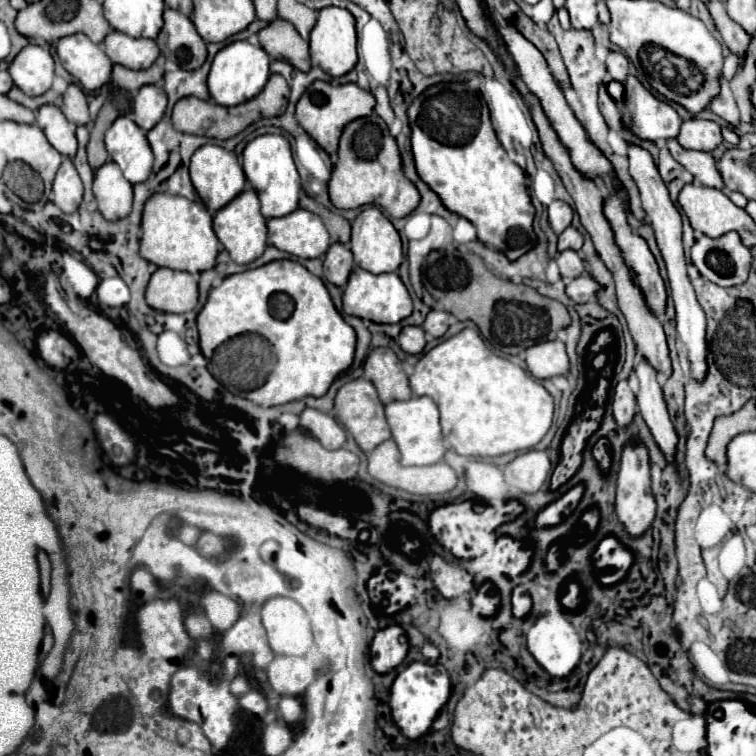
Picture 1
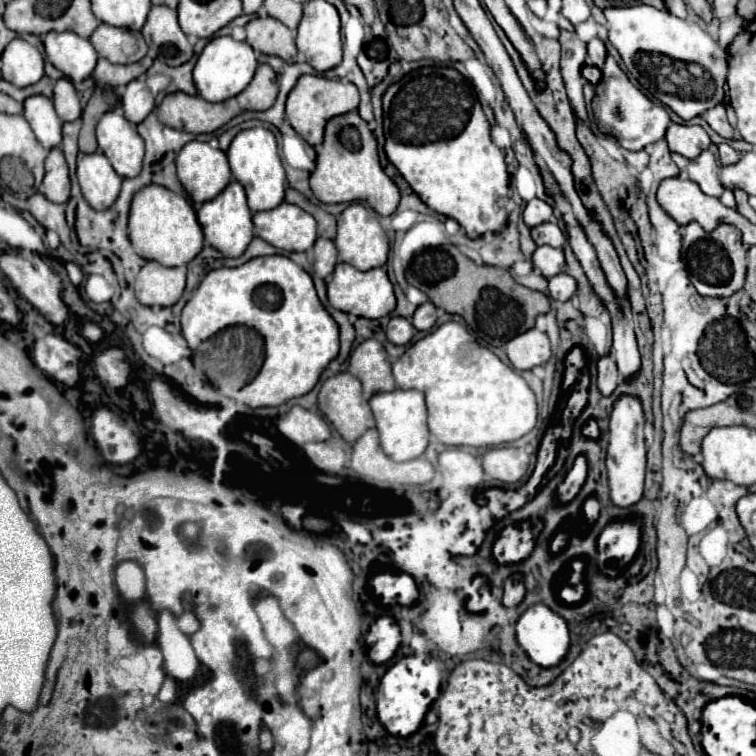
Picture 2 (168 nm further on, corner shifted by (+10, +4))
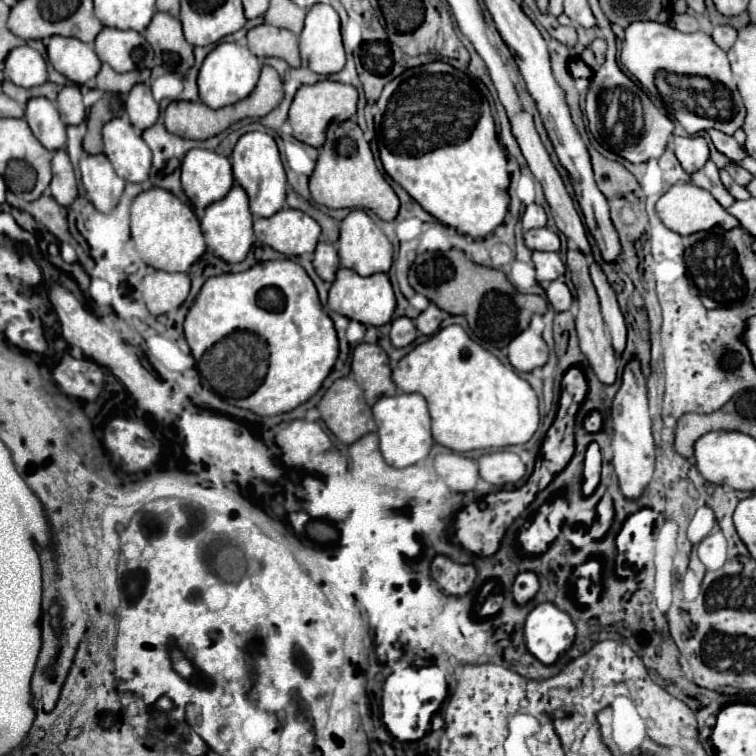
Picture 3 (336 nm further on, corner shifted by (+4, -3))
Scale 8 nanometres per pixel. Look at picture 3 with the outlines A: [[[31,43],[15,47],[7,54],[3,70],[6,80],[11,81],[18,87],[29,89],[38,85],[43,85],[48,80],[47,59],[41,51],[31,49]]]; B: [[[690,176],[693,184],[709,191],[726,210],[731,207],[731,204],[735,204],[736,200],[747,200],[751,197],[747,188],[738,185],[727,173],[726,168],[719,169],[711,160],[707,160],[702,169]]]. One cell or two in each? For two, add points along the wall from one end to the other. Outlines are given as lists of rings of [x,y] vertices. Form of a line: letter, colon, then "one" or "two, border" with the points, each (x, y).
A: one
B: two, border (720, 169), (718, 171), (720, 181), (735, 200)

